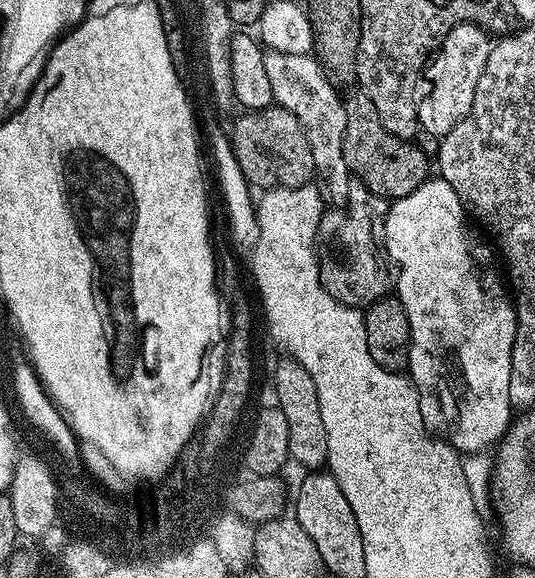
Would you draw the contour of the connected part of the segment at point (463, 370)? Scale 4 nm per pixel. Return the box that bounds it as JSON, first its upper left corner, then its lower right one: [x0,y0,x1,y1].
[383,176,515,455]

